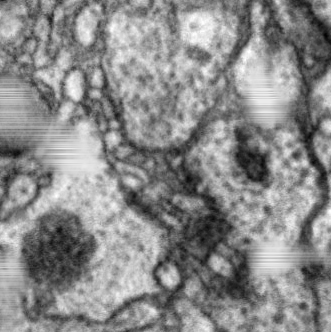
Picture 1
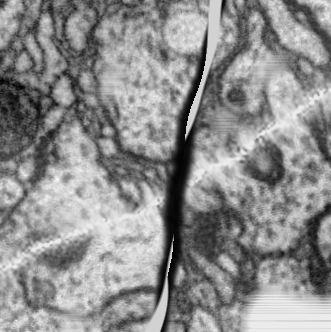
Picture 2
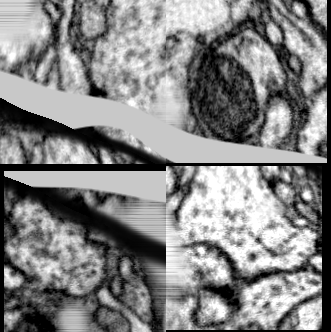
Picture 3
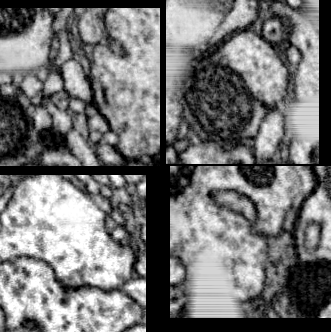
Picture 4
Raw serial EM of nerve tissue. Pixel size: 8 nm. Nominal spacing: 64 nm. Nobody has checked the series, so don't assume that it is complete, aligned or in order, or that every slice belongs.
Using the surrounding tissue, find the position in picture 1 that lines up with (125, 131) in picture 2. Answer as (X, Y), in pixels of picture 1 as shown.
(128, 125)

